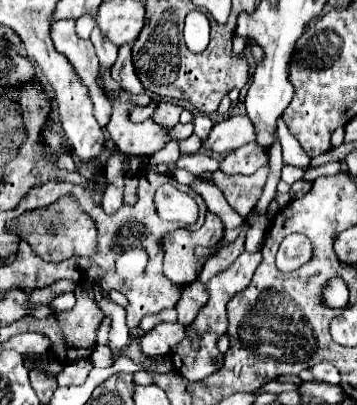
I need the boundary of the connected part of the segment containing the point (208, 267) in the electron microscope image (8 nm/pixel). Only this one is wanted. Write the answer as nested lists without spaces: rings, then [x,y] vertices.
[[[240,233],[240,237],[238,237],[234,243],[222,247],[220,253],[216,253],[214,257],[210,257],[210,259],[206,261],[202,273],[200,273],[200,281],[202,281],[202,283],[208,283],[210,277],[214,277],[216,273],[228,269],[228,267],[234,263],[234,259],[245,251],[245,238],[246,233]]]

